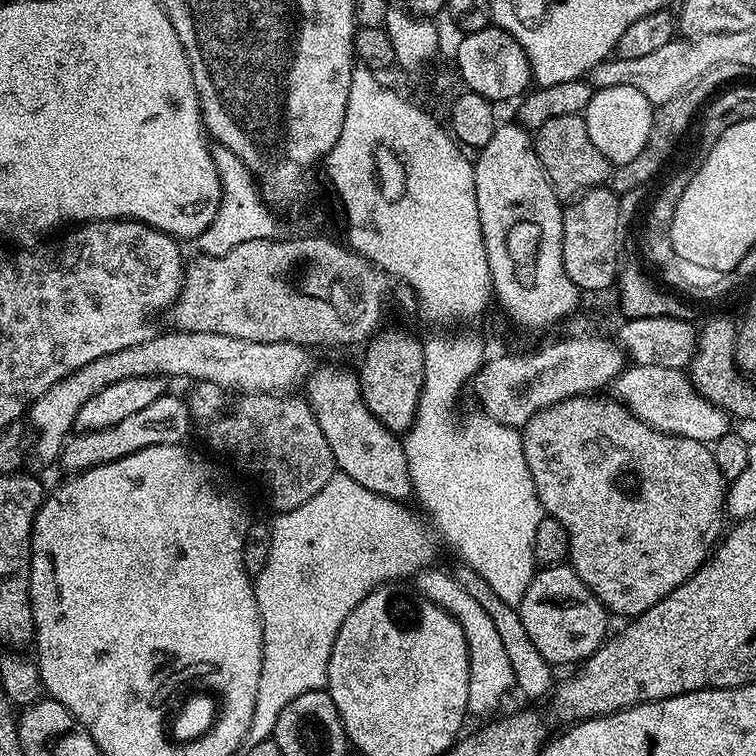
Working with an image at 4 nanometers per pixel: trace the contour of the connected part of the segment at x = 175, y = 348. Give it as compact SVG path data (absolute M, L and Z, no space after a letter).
M171 331L161 336L149 335L134 346L126 346L126 350L114 350L114 354L94 358L94 362L71 372L65 380L50 386L46 394L39 396L28 411L28 419L36 427L37 458L44 464L55 465L73 431L72 423L78 410L82 410L82 406L86 406L86 402L90 402L98 390L114 386L114 382L122 382L126 378L188 376L189 381L214 382L225 390L242 388L240 390L248 394L288 390L295 380L305 379L304 363L308 356L301 345L290 342L246 342L213 332Z

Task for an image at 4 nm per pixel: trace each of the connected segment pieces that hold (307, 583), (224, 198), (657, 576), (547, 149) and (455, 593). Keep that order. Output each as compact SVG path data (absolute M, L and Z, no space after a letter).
M337 471L330 482L310 498L310 502L302 502L298 510L281 512L275 517L276 521L271 521L270 558L254 580L260 620L264 623L264 653L254 718L250 718L244 748L272 739L278 714L282 714L298 694L318 692L327 685L330 654L338 630L342 630L342 622L346 622L350 610L354 610L354 606L358 606L358 602L374 589L400 582L403 576L415 577L427 565L424 563L432 556L428 532L408 506L399 500L391 500L389 496L380 496L374 490L366 490L366 486L358 486L358 482L349 480L345 472Z
M234 154L232 160L228 160L228 164L220 164L220 168L215 168L215 172L219 176L220 204L214 222L198 238L199 244L206 246L205 251L214 256L221 256L242 242L269 240L275 237L276 222L270 214L271 209L264 203L252 173L242 160Z
M585 394L571 396L538 410L523 426L520 441L526 454L526 466L530 466L530 478L534 478L534 490L538 494L540 504L547 515L552 516L562 526L568 535L568 560L570 566L586 582L586 586L596 595L609 613L616 612L623 618L635 618L650 610L662 598L666 598L682 582L686 582L704 565L704 561L712 555L718 541L721 539L726 517L726 481L714 462L714 454L709 445L701 440L685 436L671 436L668 432L658 432L646 422L642 422L619 399L603 400L600 394Z
M583 115L550 118L550 122L535 129L534 147L552 189L561 198L576 198L589 188L603 185L614 171L602 150L590 142L590 130L586 130Z
M424 570L415 577L415 591L434 602L442 610L446 610L462 626L462 634L468 647L468 710L474 717L487 717L504 700L508 691L513 691L516 675L510 666L510 657L502 646L502 634L494 627L490 614L482 610L482 602L478 602L458 586L455 575L449 572L428 572Z

